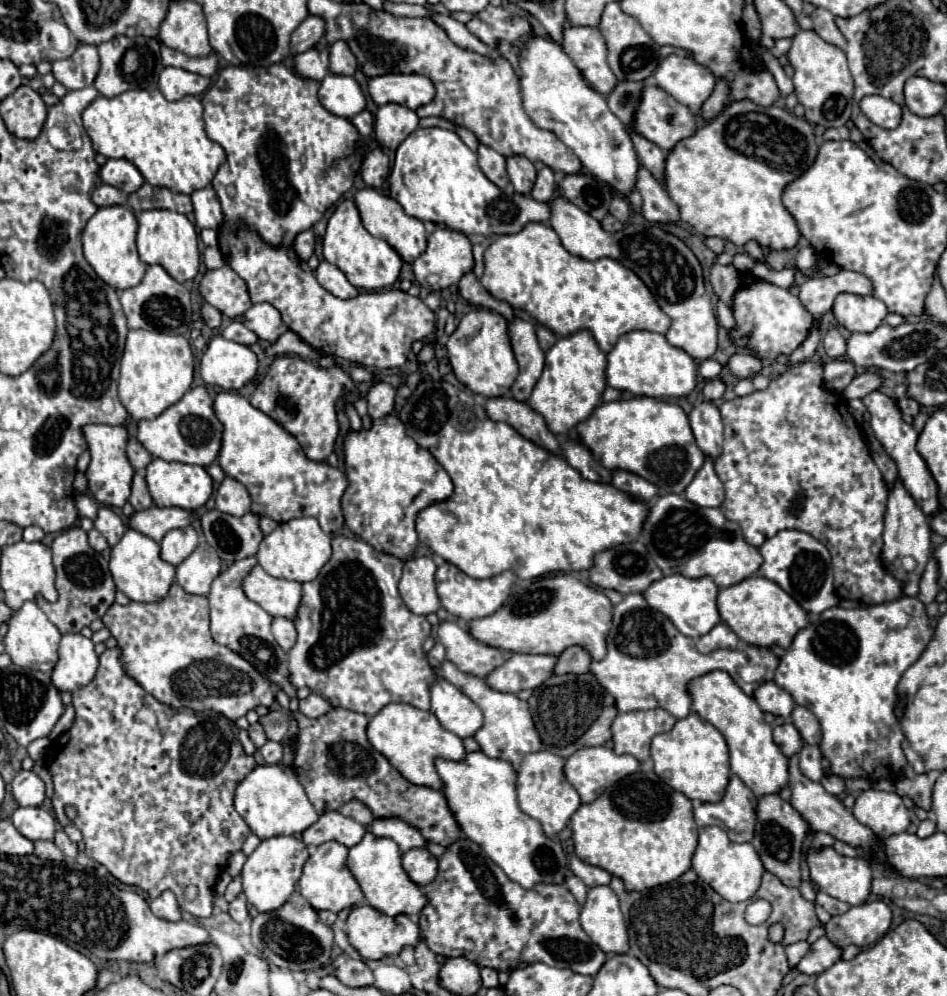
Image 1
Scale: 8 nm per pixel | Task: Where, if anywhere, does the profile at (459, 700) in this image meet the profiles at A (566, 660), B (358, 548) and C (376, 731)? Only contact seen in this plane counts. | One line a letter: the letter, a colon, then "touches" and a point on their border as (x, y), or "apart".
A: apart
B: touches (429, 692)
C: touches (443, 726)

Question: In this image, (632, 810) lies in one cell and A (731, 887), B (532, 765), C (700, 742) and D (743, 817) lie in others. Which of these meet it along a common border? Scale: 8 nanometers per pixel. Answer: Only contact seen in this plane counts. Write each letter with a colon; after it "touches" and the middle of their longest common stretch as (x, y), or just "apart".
A: touches (695, 847)
B: touches (572, 814)
C: touches (671, 786)
D: touches (693, 817)

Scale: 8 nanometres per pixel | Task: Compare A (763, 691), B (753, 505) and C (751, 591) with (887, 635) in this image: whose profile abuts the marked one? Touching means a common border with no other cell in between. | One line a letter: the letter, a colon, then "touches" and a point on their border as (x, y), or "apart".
A: touches (784, 690)
B: touches (885, 602)
C: touches (797, 632)

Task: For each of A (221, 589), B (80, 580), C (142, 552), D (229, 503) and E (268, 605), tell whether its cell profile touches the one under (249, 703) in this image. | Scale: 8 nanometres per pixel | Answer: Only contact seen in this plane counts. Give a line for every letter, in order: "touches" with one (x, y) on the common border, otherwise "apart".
A: touches (233, 650)
B: touches (107, 609)
C: touches (154, 602)
D: apart
E: apart

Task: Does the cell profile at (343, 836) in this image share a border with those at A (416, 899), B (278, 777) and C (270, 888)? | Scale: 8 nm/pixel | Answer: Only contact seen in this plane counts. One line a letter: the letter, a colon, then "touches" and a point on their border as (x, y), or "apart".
A: touches (359, 841)
B: touches (311, 825)
C: touches (303, 841)

